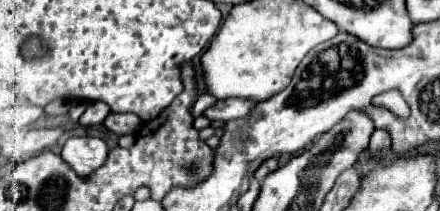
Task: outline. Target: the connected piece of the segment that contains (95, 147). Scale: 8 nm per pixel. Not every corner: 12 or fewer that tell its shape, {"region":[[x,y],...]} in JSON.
{"region":[[69,137],[63,159],[89,177],[107,159],[99,137]]}

